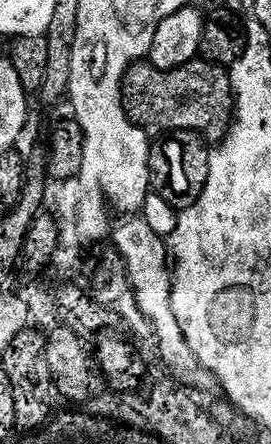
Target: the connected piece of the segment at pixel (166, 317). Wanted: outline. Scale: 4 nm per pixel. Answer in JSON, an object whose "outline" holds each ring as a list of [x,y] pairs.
{"outline":[[[131,217],[123,221],[125,222],[121,225],[114,226],[111,243],[114,243],[112,245],[114,250],[122,255],[122,259],[126,263],[138,309],[152,325],[153,335],[157,337],[159,343],[159,353],[162,357],[160,360],[176,378],[184,383],[186,388],[191,389],[195,385],[201,391],[214,390],[217,385],[215,376],[207,369],[199,367],[199,360],[193,355],[192,348],[189,347],[184,332],[181,331],[181,325],[177,321],[176,315],[173,314],[174,272],[166,240],[154,234],[141,217]]]}

